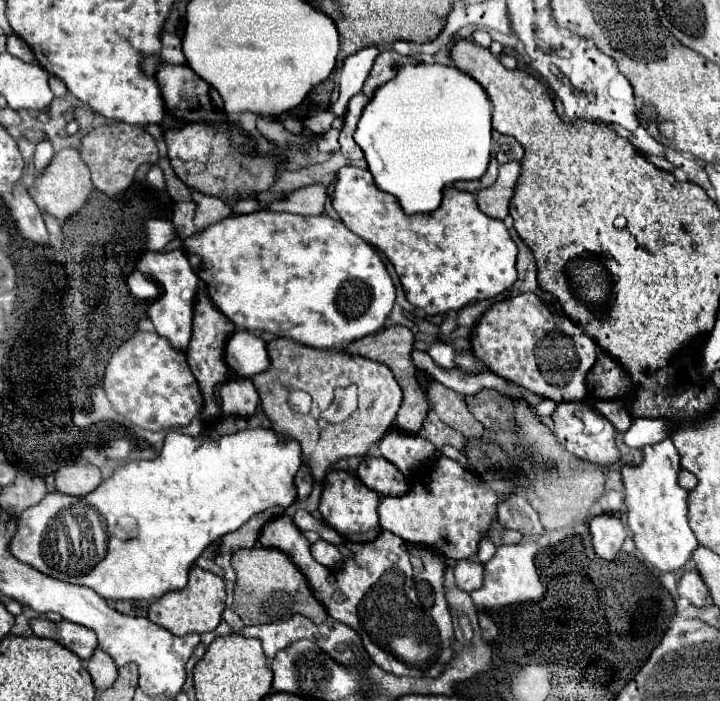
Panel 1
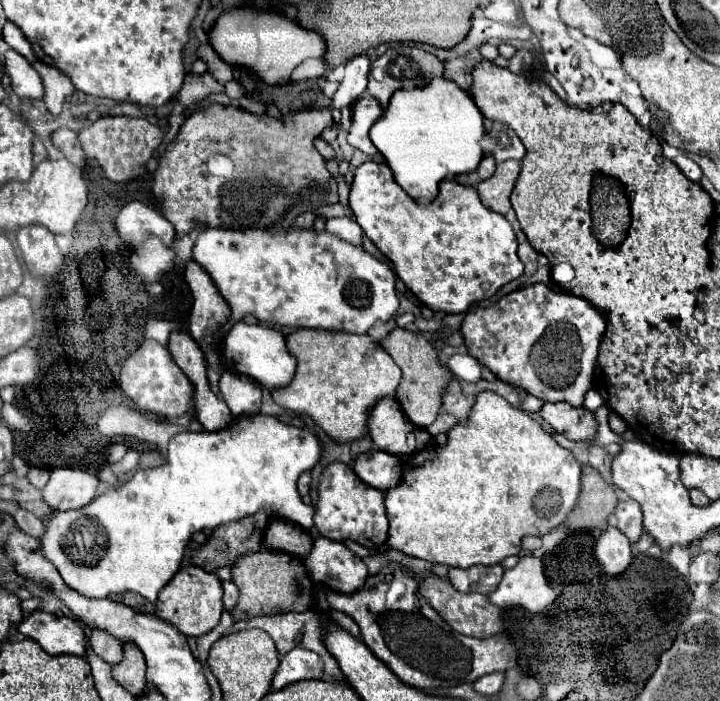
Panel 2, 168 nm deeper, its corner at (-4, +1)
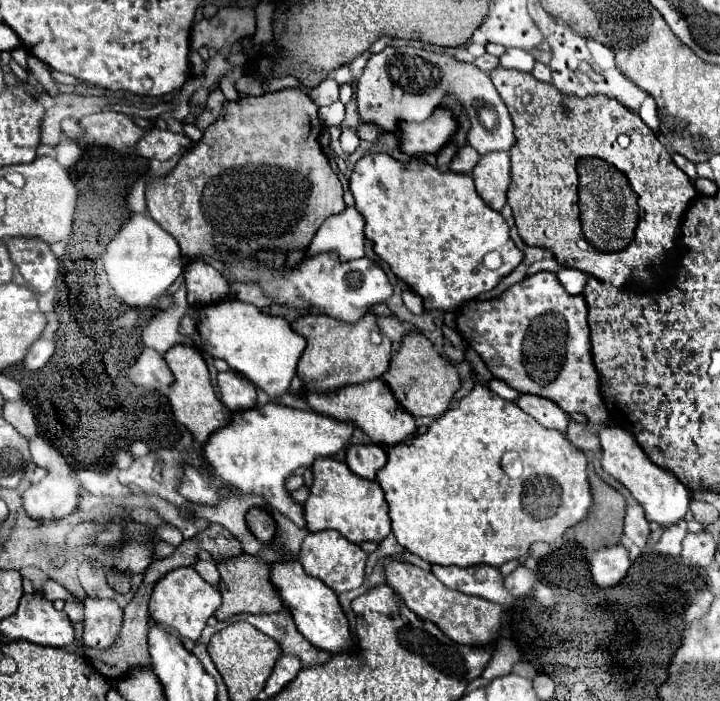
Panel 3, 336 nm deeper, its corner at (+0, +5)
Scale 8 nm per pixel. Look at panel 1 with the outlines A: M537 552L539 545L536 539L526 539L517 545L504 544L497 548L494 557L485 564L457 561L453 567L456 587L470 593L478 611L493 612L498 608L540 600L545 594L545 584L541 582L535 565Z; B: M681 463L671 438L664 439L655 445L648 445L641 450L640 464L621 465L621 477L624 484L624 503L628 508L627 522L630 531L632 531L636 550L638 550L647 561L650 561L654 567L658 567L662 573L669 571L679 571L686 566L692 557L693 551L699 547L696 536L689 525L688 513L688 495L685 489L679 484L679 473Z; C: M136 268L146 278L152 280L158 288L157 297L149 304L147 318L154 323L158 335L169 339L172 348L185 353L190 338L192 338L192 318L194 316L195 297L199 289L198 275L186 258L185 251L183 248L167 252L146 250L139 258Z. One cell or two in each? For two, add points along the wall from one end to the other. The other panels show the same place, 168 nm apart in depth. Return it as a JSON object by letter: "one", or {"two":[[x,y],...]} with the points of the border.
{"A":{"two":[[484,564],[482,584],[470,593]]},"B":"one","C":"one"}

